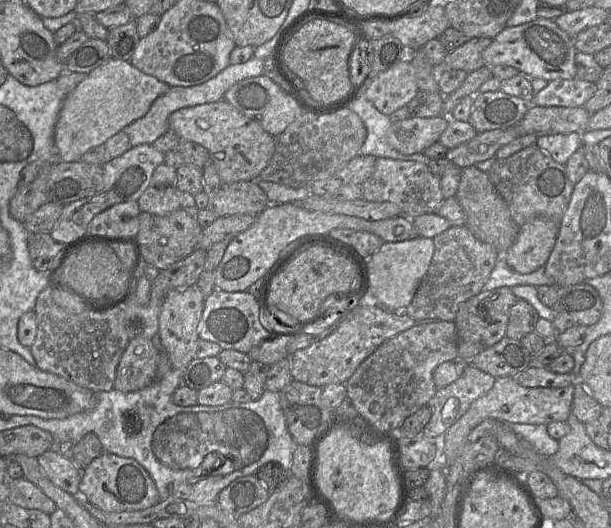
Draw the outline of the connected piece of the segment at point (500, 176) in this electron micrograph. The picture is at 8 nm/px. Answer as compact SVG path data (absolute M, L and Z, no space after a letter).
M537 145L528 146L509 157L496 159L487 173L519 226L533 217L560 222L575 186L567 176L565 165L556 162Z

